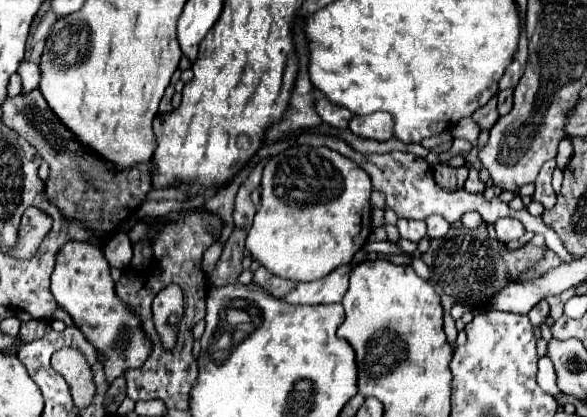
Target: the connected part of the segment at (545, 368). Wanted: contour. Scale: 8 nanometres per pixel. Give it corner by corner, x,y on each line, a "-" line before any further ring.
541,357
541,359
539,359
537,383
539,383
539,387
541,387
545,393
549,393
549,395
553,395
553,397
559,395
557,385
555,385
555,371
553,371
553,363
551,363
549,357

